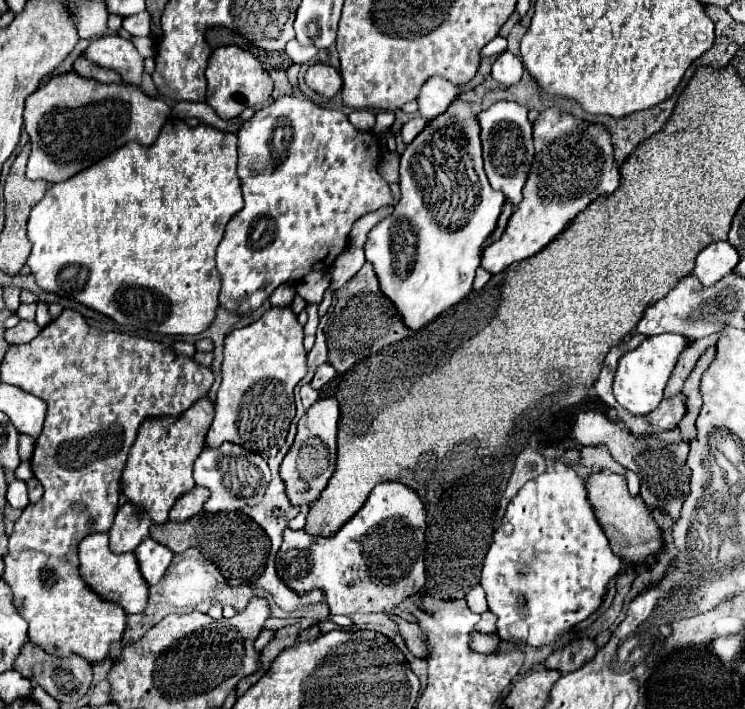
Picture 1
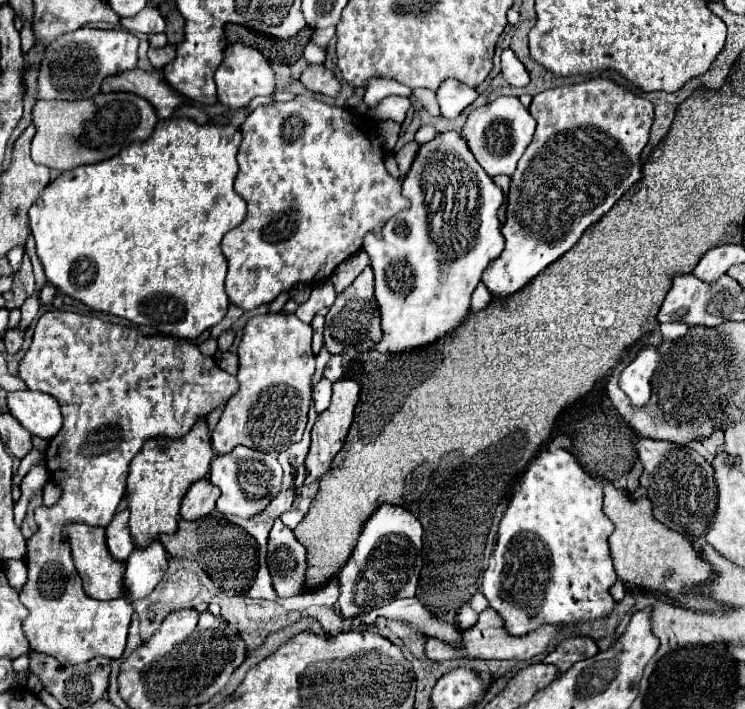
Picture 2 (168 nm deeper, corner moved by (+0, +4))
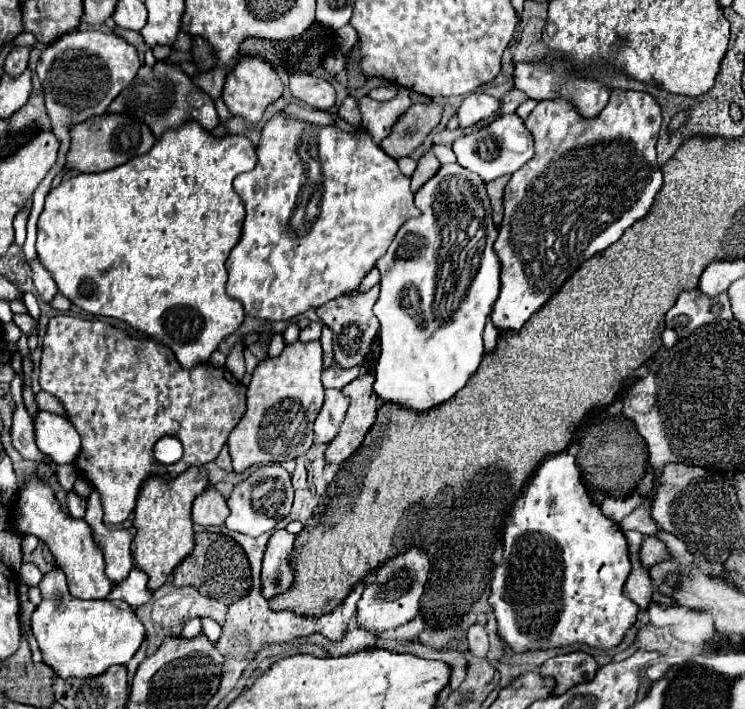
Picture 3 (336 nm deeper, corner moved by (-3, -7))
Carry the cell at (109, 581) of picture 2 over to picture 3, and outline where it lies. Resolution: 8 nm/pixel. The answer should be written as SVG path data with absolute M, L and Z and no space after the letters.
M27 474L23 482L25 482L23 488L15 494L15 500L9 510L9 522L13 524L13 528L19 534L33 534L49 546L55 566L65 572L73 596L91 600L105 598L111 592L113 584L105 574L105 560L99 546L93 542L89 524L63 512L49 482L45 482L39 474Z

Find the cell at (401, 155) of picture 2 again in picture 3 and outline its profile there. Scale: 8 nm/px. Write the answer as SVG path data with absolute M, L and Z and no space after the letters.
M433 152L423 154L423 156L419 158L419 164L417 164L415 174L411 176L411 190L417 192L431 176L437 174L439 168L441 168L441 164L439 164L439 160L437 160L437 156L435 156Z

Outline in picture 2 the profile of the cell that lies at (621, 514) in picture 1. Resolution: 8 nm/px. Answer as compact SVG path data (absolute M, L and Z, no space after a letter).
M604 481L604 513L616 527L608 543L620 581L630 587L634 585L660 595L672 595L694 609L720 609L718 603L706 601L696 595L698 585L706 583L712 577L712 567L700 559L700 555L684 535L668 529L658 519L654 519L652 503L648 497L632 501L624 491Z

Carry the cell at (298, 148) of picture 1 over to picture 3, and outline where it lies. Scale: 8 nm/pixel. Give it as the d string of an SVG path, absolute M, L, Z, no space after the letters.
M285 112L275 114L263 128L261 132L261 142L257 146L257 166L251 172L239 174L233 182L235 192L241 196L245 208L247 208L247 216L245 216L245 226L243 226L243 234L239 244L233 248L229 260L227 260L227 272L229 272L229 280L227 280L227 294L231 298L237 298L243 302L245 314L247 316L255 316L255 318L265 318L265 320L291 320L303 312L307 312L309 308L319 308L325 302L339 298L343 294L351 294L361 282L363 278L373 270L375 262L387 252L389 244L393 242L397 230L409 220L419 216L417 206L413 204L413 192L411 192L411 178L405 176L399 166L397 160L387 156L379 144L373 142L373 138L369 136L369 132L361 130L357 134L347 134L343 130L339 130L337 126L315 126L311 122L305 120L297 120L293 116L287 116Z

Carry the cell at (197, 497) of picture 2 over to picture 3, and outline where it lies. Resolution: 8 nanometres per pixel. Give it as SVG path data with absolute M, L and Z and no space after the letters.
M207 486L193 504L193 522L199 526L219 526L229 514L227 502L213 486Z

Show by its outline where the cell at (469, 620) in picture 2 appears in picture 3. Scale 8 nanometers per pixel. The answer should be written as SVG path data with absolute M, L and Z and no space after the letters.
M473 624L467 632L467 642L469 642L469 650L475 656L487 656L489 650L489 638L487 638L487 630L481 624Z

